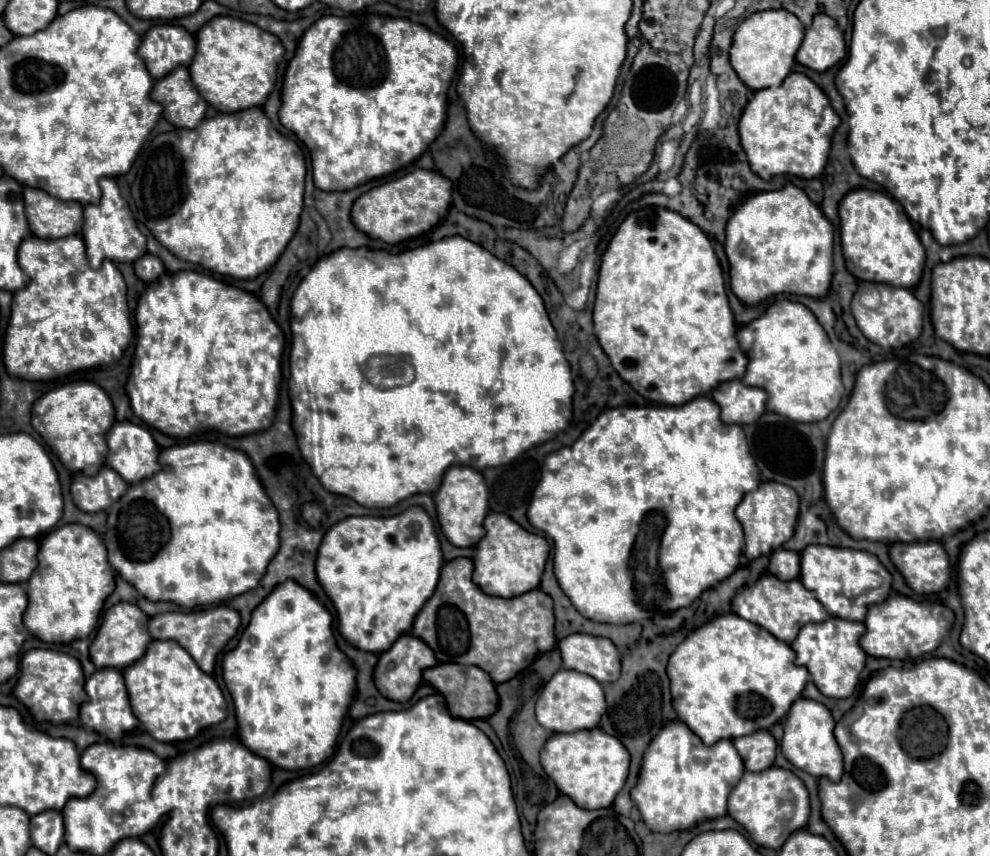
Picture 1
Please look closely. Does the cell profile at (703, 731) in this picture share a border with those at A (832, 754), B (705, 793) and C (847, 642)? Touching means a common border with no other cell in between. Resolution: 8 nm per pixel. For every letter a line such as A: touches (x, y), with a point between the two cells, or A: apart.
A: touches (789, 708)
B: touches (699, 736)
C: touches (799, 664)

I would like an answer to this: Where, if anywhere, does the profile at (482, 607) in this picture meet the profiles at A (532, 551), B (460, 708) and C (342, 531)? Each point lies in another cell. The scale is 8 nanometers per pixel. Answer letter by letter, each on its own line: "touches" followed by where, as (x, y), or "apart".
A: touches (491, 594)
B: touches (487, 673)
C: touches (429, 598)

